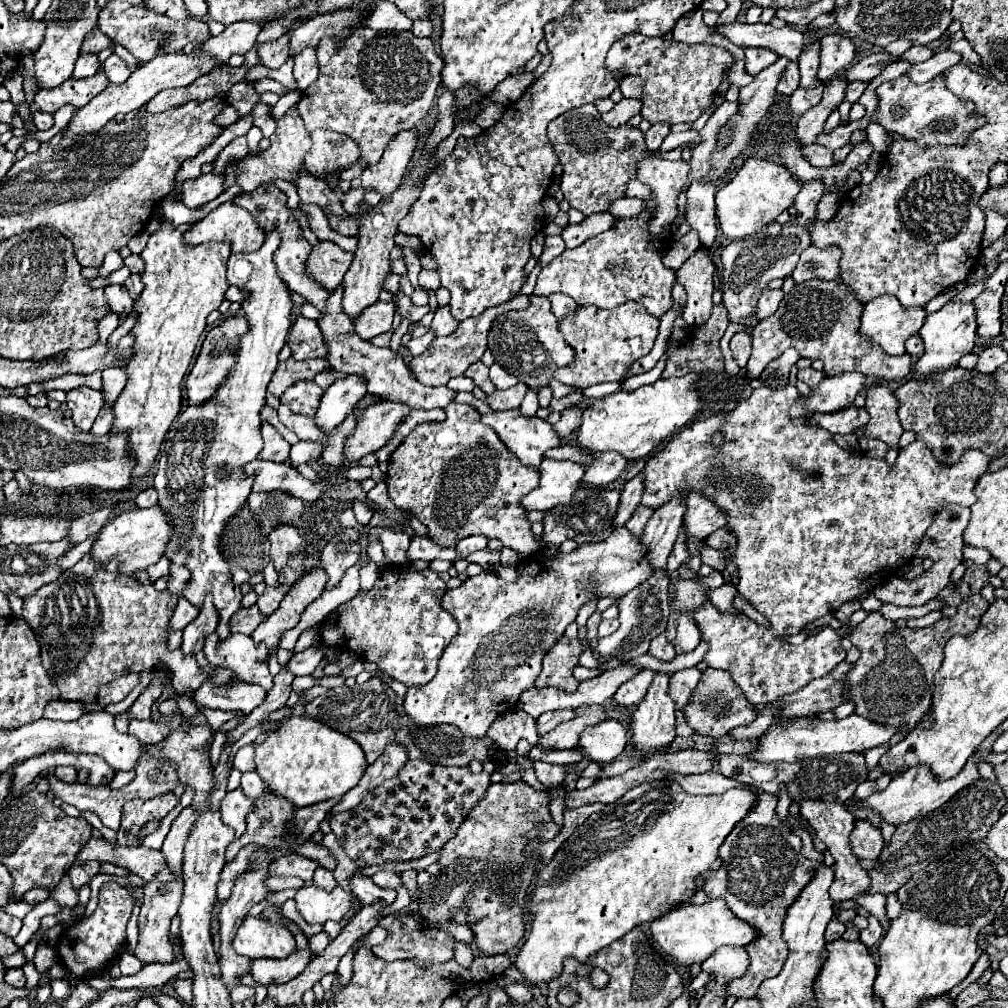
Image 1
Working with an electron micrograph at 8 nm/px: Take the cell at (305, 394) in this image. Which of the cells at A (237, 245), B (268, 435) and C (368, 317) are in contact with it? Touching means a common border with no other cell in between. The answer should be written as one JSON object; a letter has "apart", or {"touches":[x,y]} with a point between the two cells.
{"A":"apart","B":"apart","C":"apart"}

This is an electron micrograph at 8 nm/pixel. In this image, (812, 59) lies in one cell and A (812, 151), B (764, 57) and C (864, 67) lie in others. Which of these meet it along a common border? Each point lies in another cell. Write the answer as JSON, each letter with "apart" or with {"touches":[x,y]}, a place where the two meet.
{"A":"apart","B":"apart","C":"apart"}

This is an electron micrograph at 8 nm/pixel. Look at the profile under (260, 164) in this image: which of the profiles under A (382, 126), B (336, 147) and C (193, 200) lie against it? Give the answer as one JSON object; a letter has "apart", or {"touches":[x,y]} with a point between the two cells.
{"A":{"touches":[302,119]},"B":{"touches":[308,150]},"C":{"touches":[224,180]}}

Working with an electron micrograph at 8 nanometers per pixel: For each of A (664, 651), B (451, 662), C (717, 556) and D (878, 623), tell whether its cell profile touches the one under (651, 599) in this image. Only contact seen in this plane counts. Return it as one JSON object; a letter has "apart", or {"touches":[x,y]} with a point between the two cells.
{"A":{"touches":[652,639]},"B":{"touches":[637,585]},"C":"apart","D":"apart"}

